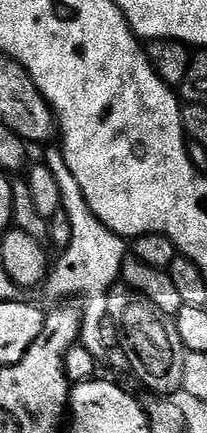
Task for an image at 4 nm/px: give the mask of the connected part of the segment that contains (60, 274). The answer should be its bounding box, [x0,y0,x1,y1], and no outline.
[44,149,128,357]

